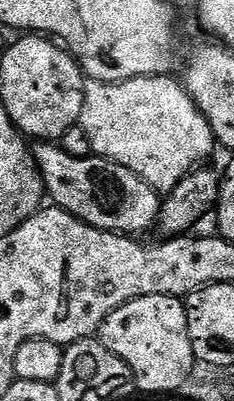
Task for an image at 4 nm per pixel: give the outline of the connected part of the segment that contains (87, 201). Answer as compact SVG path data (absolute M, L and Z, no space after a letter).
M57 144L34 145L31 153L37 171L41 173L48 201L56 209L66 210L95 228L122 236L141 236L137 234L156 227L161 216L162 195L135 172L108 158L67 156L67 152Z

